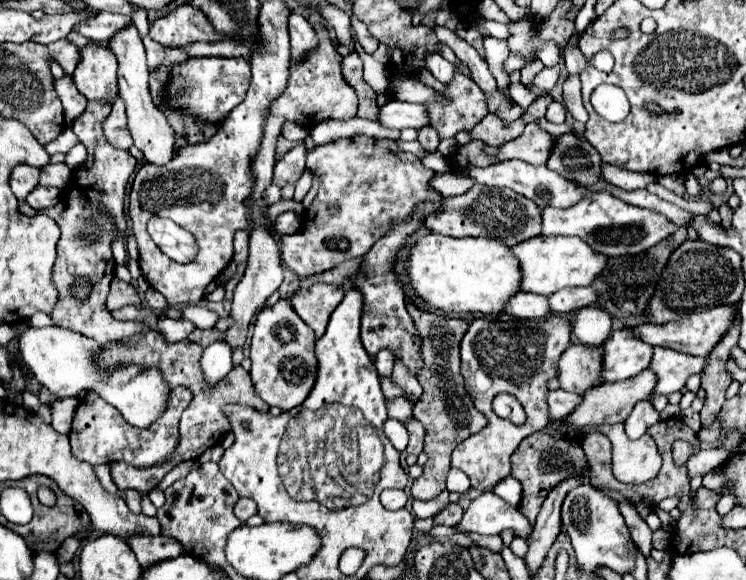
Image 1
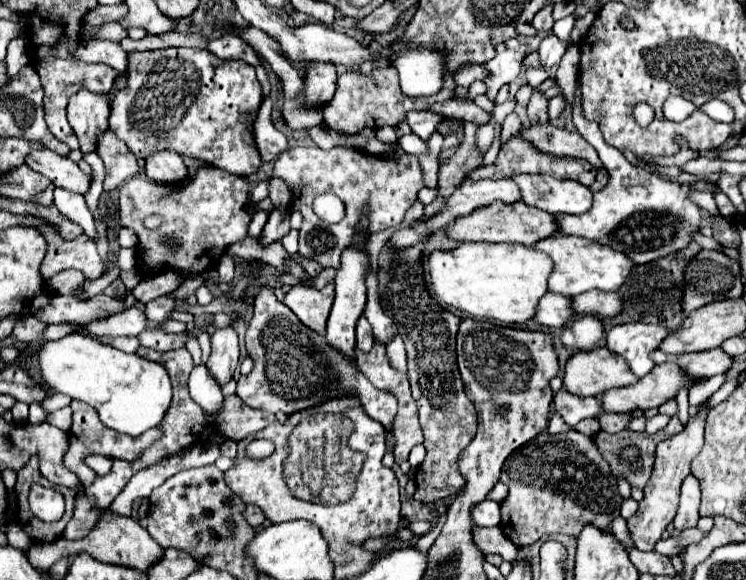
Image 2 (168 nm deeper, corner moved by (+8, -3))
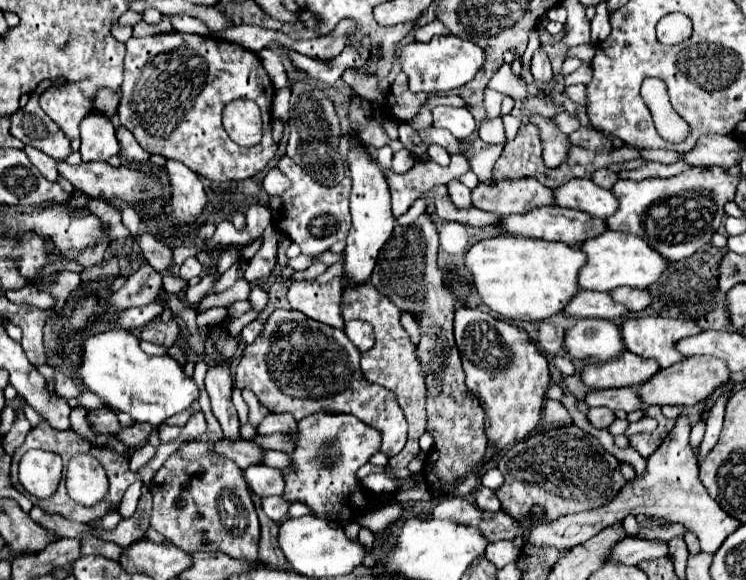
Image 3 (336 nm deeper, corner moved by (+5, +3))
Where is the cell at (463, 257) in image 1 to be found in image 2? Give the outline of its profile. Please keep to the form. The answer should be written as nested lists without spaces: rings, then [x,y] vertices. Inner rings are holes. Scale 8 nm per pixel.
[[[461,243],[449,251],[435,249],[425,257],[423,265],[437,303],[469,313],[475,320],[496,320],[506,325],[521,325],[533,317],[537,299],[547,293],[547,277],[553,269],[553,261],[547,255],[541,255],[539,251],[517,243]]]

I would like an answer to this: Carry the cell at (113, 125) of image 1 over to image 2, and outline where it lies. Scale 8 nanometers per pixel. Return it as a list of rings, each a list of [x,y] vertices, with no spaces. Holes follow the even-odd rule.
[[[171,47],[171,49],[161,49],[161,51],[133,51],[133,53],[129,53],[129,83],[125,89],[117,91],[117,95],[113,97],[113,103],[111,103],[109,129],[117,135],[117,139],[125,141],[127,147],[137,157],[149,155],[157,149],[171,149],[171,151],[177,151],[179,155],[189,155],[189,157],[201,159],[203,163],[213,163],[215,167],[225,169],[229,173],[239,173],[239,175],[247,177],[261,167],[261,157],[259,157],[257,147],[253,145],[253,137],[249,135],[247,125],[239,123],[239,113],[241,111],[255,111],[259,107],[259,103],[261,103],[261,83],[255,77],[255,67],[245,61],[223,61],[223,59],[215,57],[213,53],[209,53],[207,49],[175,49],[175,47]]]

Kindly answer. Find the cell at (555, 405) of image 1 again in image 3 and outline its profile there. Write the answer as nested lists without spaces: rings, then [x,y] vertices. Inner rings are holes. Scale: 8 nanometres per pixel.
[[[632,387],[592,391],[586,397],[586,405],[590,405],[590,407],[608,407],[608,409],[624,409],[626,413],[644,409],[644,403],[642,403],[638,391],[632,389]]]

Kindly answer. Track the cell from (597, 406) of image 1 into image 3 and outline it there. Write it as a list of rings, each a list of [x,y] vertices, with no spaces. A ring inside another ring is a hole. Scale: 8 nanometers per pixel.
[[[688,357],[680,365],[672,365],[656,373],[648,385],[640,385],[640,397],[644,397],[646,405],[684,405],[692,407],[706,401],[718,387],[730,381],[730,369],[722,359],[716,357]]]

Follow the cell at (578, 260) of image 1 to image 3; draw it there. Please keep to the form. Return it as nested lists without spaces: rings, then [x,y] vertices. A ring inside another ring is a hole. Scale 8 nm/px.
[[[606,231],[600,237],[588,239],[580,245],[584,253],[588,255],[588,261],[584,269],[580,271],[580,287],[588,291],[612,291],[616,287],[638,287],[646,289],[652,283],[660,279],[660,275],[668,269],[670,261],[662,257],[658,251],[654,251],[642,237],[636,237],[632,233],[620,233],[620,231]]]

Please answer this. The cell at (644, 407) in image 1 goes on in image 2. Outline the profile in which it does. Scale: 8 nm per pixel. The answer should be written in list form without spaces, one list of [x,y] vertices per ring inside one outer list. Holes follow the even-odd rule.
[[[601,413],[599,415],[601,429],[607,433],[619,433],[619,431],[627,429],[631,419],[633,419],[631,413]]]

